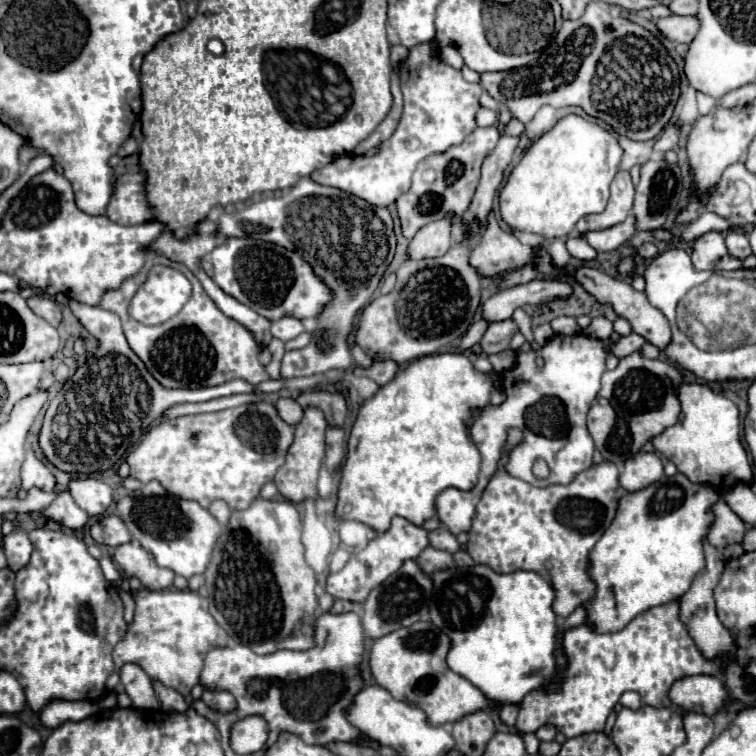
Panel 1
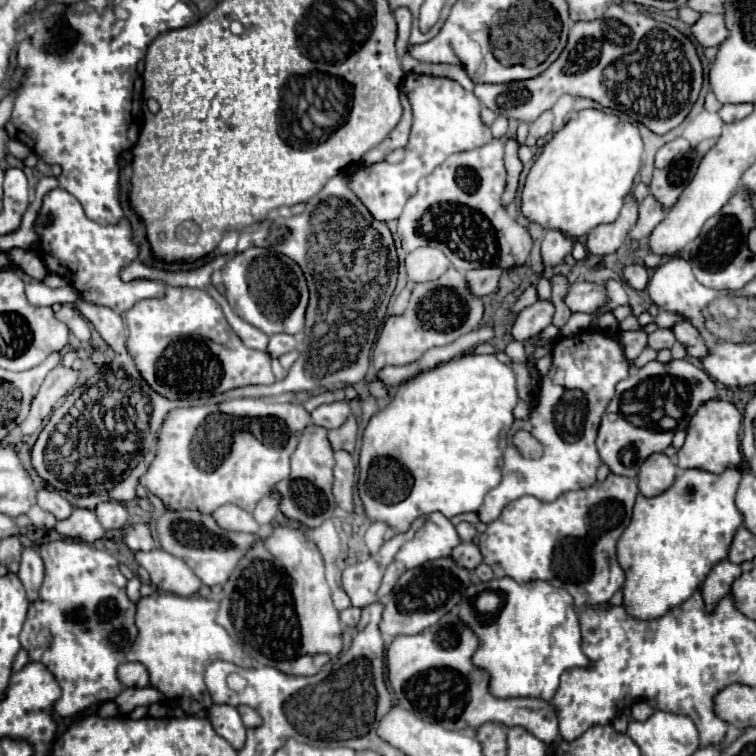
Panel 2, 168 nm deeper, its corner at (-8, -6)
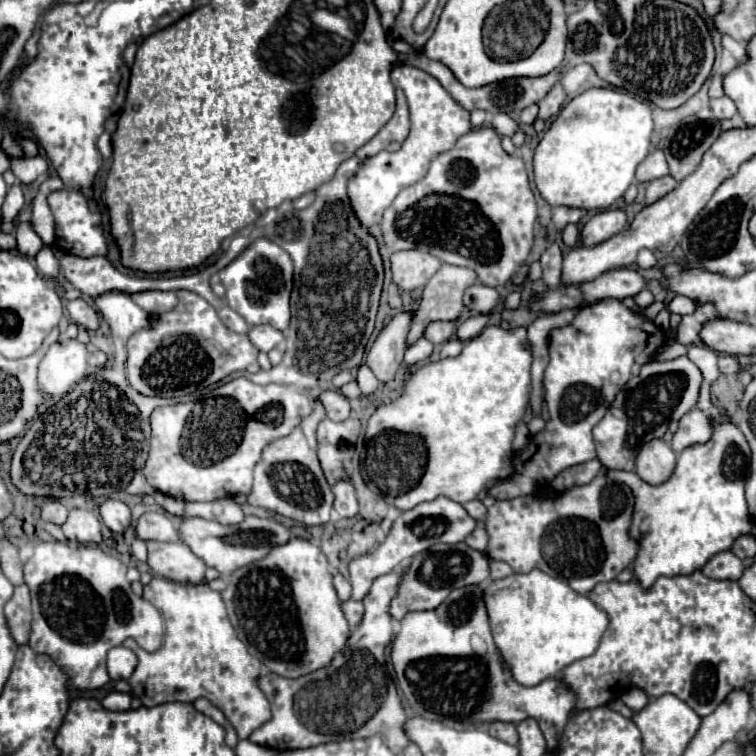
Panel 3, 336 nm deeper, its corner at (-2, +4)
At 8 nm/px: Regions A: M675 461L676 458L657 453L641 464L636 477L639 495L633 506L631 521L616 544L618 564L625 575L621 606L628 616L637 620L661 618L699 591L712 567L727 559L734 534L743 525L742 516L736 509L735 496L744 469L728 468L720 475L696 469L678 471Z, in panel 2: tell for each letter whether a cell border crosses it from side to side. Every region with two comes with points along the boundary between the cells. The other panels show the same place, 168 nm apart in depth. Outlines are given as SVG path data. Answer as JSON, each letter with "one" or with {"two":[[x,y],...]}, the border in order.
{"A":{"two":[[678,471],[673,481],[665,490],[652,496],[639,495]]}}

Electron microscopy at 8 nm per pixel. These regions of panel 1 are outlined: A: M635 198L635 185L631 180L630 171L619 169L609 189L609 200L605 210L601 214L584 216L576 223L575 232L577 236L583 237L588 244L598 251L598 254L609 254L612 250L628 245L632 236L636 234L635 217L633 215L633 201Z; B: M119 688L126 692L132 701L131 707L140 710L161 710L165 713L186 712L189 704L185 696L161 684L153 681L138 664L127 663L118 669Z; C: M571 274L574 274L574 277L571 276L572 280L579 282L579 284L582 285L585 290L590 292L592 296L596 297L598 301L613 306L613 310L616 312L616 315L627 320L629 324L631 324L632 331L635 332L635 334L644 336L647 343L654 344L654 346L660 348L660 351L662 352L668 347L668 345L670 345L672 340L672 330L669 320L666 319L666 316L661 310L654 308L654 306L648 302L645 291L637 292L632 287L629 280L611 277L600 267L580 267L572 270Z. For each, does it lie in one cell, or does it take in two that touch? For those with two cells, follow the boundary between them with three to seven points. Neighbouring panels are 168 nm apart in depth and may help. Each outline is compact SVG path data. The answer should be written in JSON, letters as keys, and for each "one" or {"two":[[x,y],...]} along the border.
{"A":{"two":[[632,213],[610,227],[590,230],[583,237]]},"B":{"two":[[152,680],[151,686],[158,698],[160,709]]},"C":"one"}

